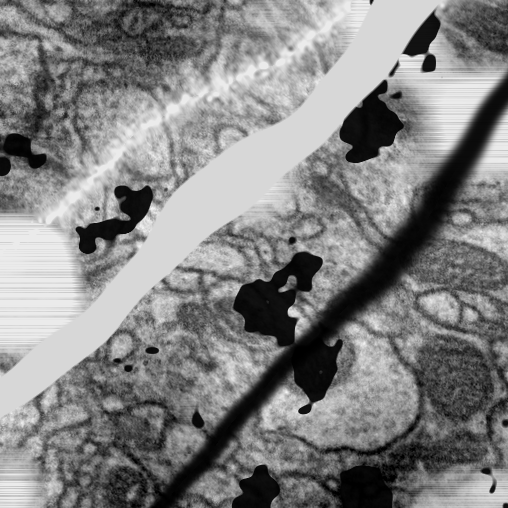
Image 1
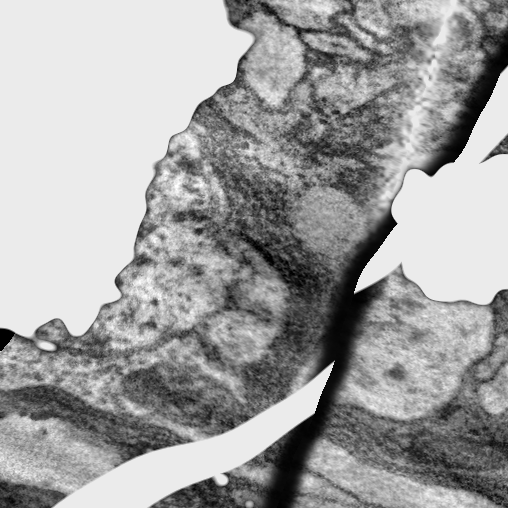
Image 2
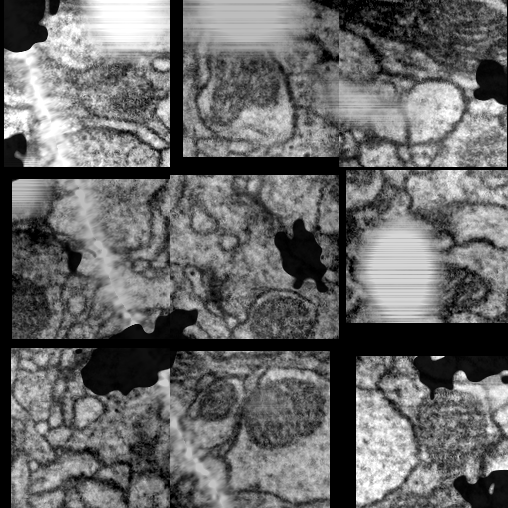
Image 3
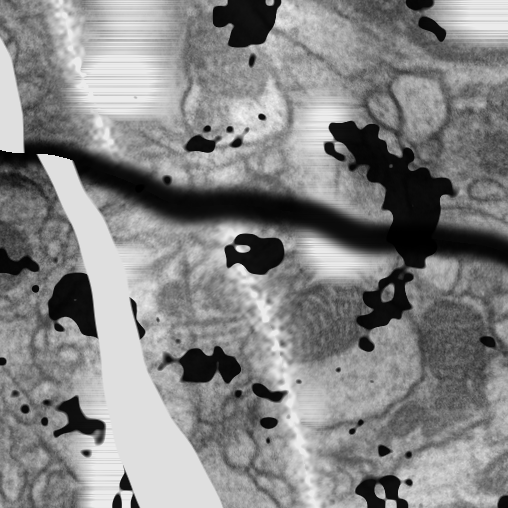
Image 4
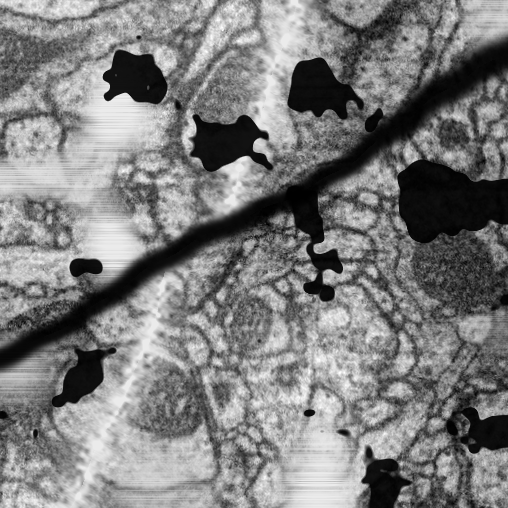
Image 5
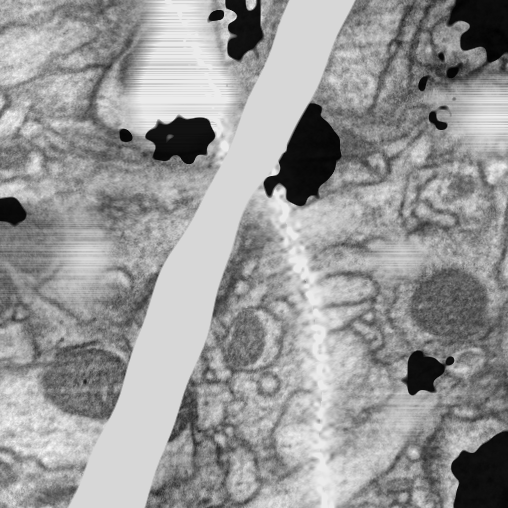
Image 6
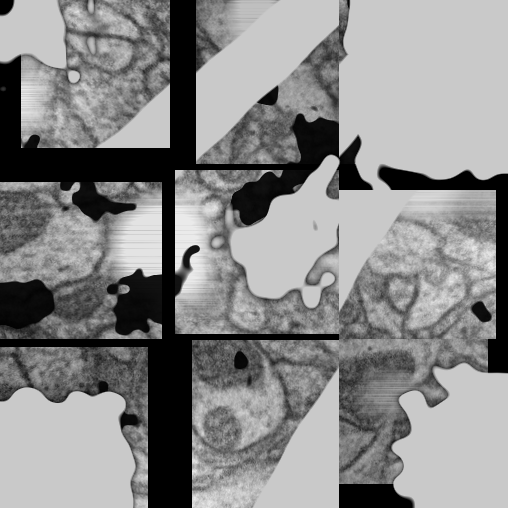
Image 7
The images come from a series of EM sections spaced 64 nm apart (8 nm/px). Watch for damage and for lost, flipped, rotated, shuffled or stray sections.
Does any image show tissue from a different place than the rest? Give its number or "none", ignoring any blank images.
2

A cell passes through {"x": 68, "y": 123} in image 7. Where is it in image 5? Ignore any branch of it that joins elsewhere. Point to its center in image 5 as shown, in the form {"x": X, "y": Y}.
{"x": 399, "y": 368}

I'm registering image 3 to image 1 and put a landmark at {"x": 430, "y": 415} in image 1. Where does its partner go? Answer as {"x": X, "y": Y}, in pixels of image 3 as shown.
{"x": 424, "y": 465}

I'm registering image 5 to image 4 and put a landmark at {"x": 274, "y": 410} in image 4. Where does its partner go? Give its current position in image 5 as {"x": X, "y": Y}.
{"x": 225, "y": 458}

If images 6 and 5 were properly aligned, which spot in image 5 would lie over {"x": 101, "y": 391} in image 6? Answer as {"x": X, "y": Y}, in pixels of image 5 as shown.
{"x": 162, "y": 405}

